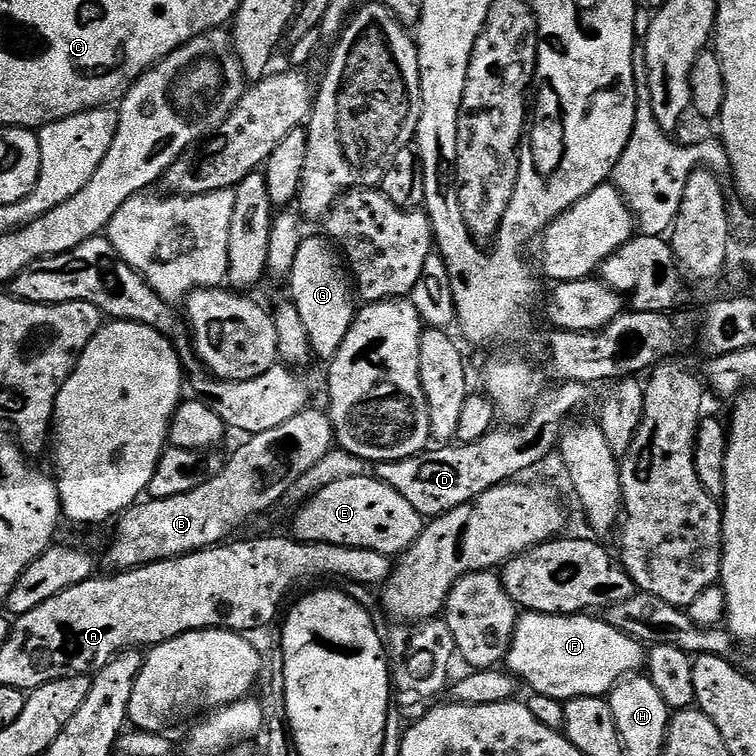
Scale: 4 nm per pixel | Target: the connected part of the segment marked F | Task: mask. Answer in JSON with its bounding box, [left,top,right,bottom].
[506,611,646,702]

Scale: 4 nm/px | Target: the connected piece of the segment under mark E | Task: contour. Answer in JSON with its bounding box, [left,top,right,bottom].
[291,474,426,558]

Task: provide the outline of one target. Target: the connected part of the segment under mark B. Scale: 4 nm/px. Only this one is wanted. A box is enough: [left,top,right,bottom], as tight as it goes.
[108,406,334,570]

